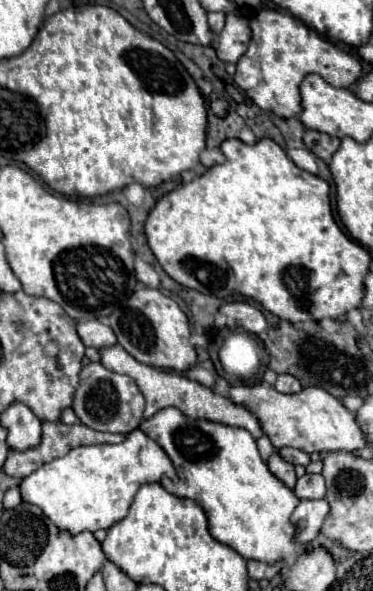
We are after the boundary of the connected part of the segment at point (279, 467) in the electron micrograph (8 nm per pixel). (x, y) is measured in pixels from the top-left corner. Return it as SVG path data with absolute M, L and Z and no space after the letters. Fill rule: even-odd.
M273 452L269 456L269 460L267 460L267 466L281 482L285 482L285 486L289 486L289 488L295 486L295 478L297 476L295 476L295 470L293 470L293 464L289 464L281 454Z

